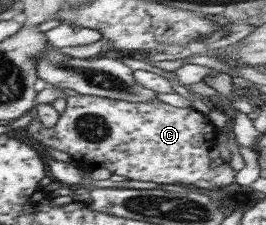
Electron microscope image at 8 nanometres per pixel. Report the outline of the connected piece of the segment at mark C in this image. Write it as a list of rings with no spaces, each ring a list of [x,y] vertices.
[[[77,95],[66,96],[65,108],[58,114],[53,126],[44,127],[36,116],[34,109],[29,110],[31,121],[26,125],[27,134],[34,138],[43,147],[53,148],[59,152],[66,152],[78,166],[88,168],[107,168],[111,174],[125,176],[128,180],[154,182],[158,185],[184,185],[219,189],[234,182],[235,171],[227,165],[217,161],[213,163],[208,155],[211,148],[216,147],[215,126],[203,115],[190,107],[178,108],[163,103],[155,98],[146,102],[125,102],[98,96]]]

